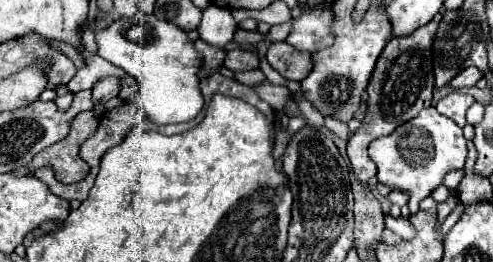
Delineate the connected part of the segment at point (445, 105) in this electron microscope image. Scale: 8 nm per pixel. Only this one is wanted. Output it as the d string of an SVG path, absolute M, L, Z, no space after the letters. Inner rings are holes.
M453 91L449 95L445 95L437 105L437 111L449 119L453 119L457 125L467 125L465 121L465 111L475 103L475 97L469 93L461 93L461 91Z

